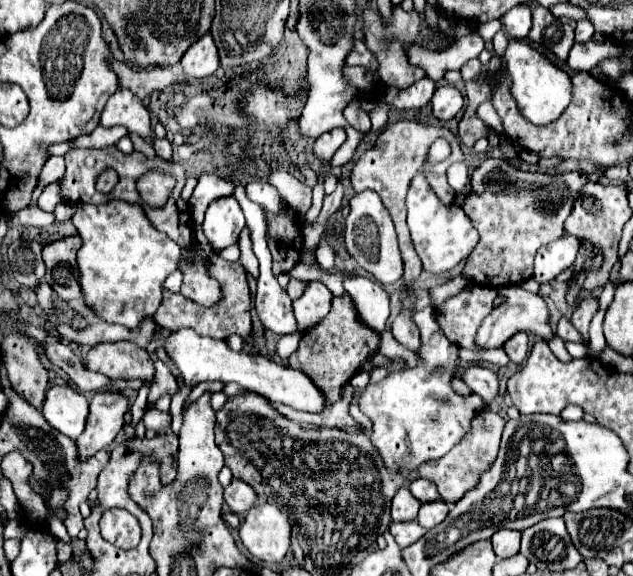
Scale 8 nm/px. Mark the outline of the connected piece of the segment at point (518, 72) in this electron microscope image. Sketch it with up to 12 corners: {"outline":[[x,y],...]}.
{"outline":[[510,41],[500,71],[534,125],[558,119],[570,77],[526,41]]}

